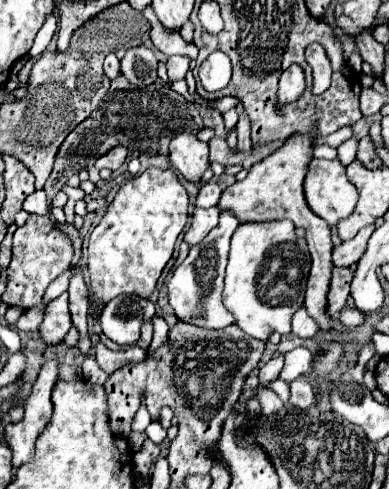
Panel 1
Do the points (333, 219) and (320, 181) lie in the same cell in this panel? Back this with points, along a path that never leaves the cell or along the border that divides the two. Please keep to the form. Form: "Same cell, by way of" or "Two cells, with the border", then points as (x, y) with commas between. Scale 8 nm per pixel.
Same cell, by way of (316, 201)

